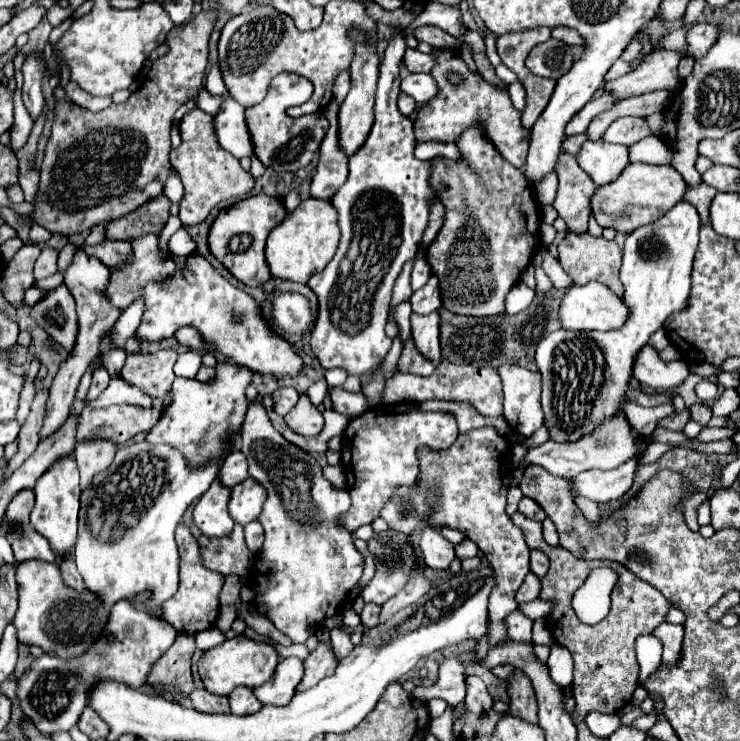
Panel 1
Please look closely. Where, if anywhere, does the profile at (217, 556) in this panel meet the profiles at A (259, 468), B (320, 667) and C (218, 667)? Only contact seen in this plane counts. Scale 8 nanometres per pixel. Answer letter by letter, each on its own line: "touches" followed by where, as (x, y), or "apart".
A: touches (249, 568)
B: apart
C: apart

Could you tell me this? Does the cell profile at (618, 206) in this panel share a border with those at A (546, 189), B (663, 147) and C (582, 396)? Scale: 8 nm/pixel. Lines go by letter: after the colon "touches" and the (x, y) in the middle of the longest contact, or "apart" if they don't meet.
A: apart
B: touches (649, 163)
C: touches (655, 219)

